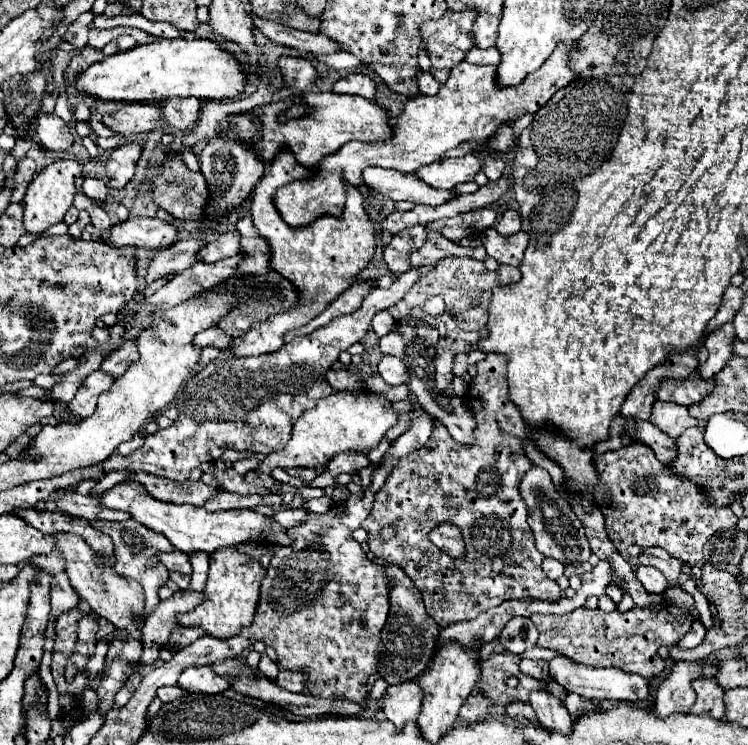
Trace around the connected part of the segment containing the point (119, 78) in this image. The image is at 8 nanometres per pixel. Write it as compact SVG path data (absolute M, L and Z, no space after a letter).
M158 39L150 45L134 47L126 53L104 57L76 81L76 89L102 101L148 103L172 97L232 99L246 87L246 75L238 59L210 39Z

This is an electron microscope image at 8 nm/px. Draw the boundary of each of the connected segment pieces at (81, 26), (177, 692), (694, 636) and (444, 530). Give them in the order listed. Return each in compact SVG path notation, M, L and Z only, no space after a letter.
M82 13L74 23L70 23L70 29L64 33L64 41L68 41L74 49L84 49L88 43L88 29L92 23L92 13Z
M174 685L174 687L160 687L160 689L158 689L160 701L174 701L174 699L182 697L182 693L184 693L184 691L182 691L178 685Z
M696 621L696 623L692 625L692 629L678 641L678 645L680 645L682 649L692 649L692 647L696 647L696 645L704 639L704 635L706 635L704 625L702 625L700 621Z
M448 521L430 531L430 541L450 557L464 557L466 547L464 547L460 529Z

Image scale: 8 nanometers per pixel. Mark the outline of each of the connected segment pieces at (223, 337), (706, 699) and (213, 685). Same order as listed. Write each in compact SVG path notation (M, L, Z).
M210 327L210 329L206 329L206 331L202 331L202 333L198 333L196 337L194 337L194 345L196 347L218 347L218 349L228 349L228 347L232 347L232 343L234 343L236 339L232 337L232 335L228 335L228 333L224 333L220 327Z
M700 677L692 685L694 685L694 691L698 695L696 703L692 705L692 713L694 715L710 713L716 719L722 719L724 713L726 713L726 707L724 707L724 701L722 701L724 689L716 683L716 679L712 679L712 677Z
M204 665L204 667L188 667L184 669L184 673L178 679L178 685L184 691L194 691L194 693L206 693L206 695L216 695L216 693L224 693L230 683L216 675L212 665Z

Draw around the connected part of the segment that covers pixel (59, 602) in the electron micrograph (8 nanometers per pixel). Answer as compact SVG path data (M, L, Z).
M64 571L54 575L52 589L50 589L50 599L52 599L52 613L56 617L62 615L64 611L76 607L76 603L80 601L76 591L72 591L72 585L68 583L68 575L64 575Z

